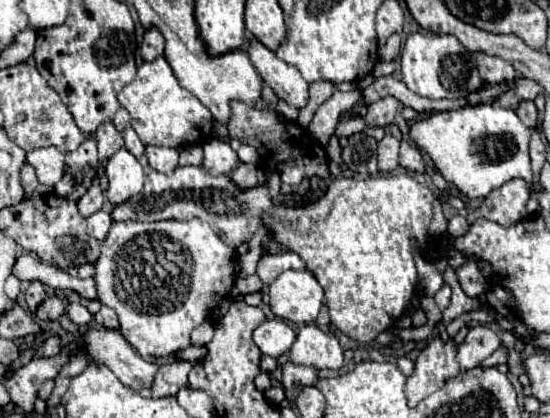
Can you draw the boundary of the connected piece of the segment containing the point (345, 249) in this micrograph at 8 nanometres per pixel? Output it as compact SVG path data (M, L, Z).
M177 166L169 176L153 170L145 180L143 192L121 204L113 204L111 218L115 222L201 218L209 222L213 230L219 234L219 238L231 248L237 248L245 240L251 240L253 232L259 226L259 220L263 220L281 244L285 244L291 252L297 252L307 262L307 268L323 286L331 314L331 324L337 326L349 338L361 344L369 344L375 340L379 332L391 328L405 312L405 306L417 296L419 278L411 254L411 238L415 238L419 246L427 248L427 226L433 218L433 198L433 192L425 184L413 180L409 174L392 176L390 172L379 172L367 180L335 178L331 182L331 188L327 188L325 196L321 196L317 202L303 208L289 208L277 206L269 200L267 184L255 186L251 190L239 190L229 176L209 176L201 166Z

